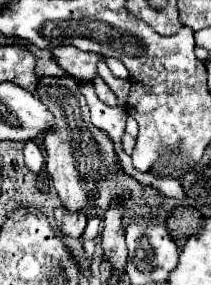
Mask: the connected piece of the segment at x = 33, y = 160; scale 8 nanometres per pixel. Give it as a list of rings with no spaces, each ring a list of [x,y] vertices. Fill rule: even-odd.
[[[29,141],[29,143],[25,145],[25,163],[27,163],[27,167],[29,167],[31,171],[35,171],[35,173],[39,173],[41,167],[43,167],[43,163],[45,163],[45,157],[41,155],[37,143],[33,143],[33,141]]]

